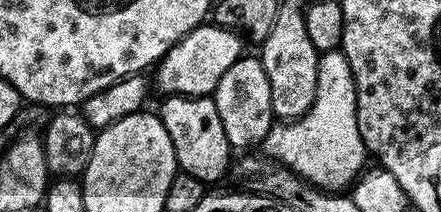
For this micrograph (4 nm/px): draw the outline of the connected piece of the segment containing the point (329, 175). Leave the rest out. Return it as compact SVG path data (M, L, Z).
M328 51L320 55L313 106L298 120L272 127L261 144L272 160L284 164L318 188L343 190L347 183L348 187L358 177L365 167L365 149L357 126L353 74L343 51Z

